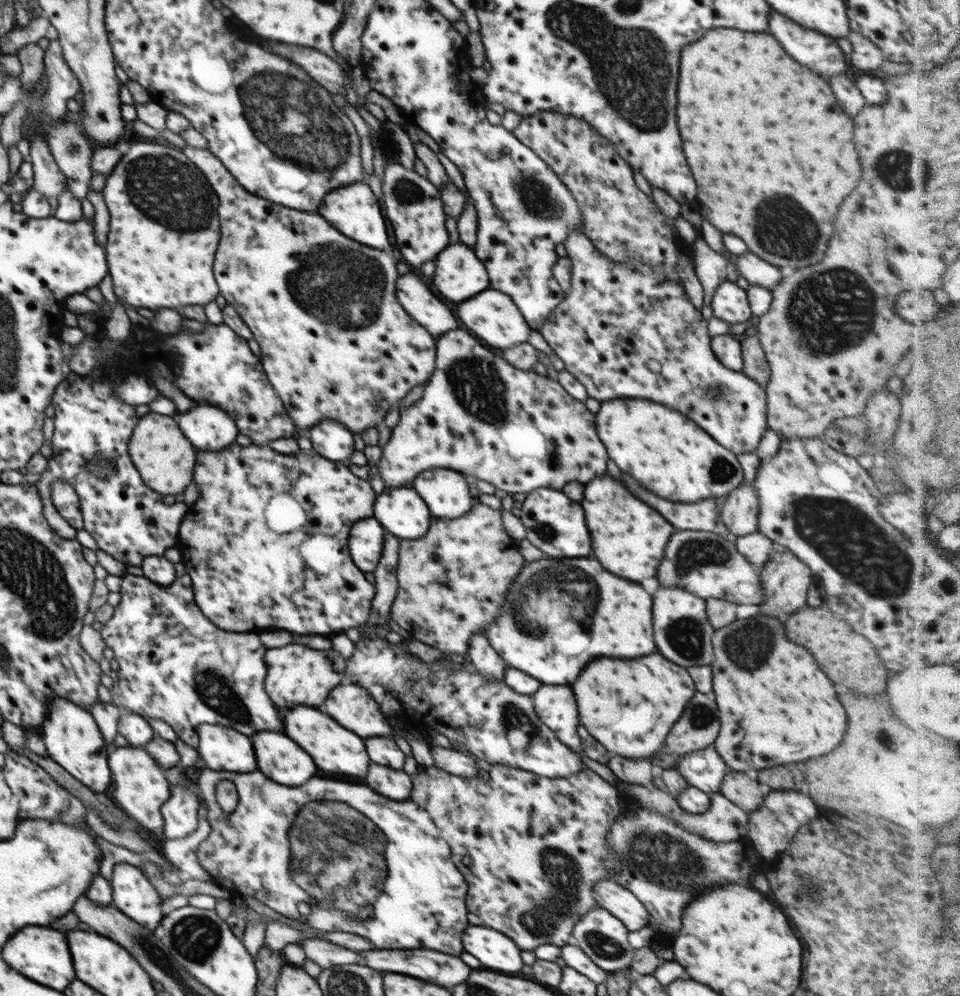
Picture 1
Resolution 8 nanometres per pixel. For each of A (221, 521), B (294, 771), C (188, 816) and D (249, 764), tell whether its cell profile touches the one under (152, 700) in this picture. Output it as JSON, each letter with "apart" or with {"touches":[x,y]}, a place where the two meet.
{"A":{"touches":[203,612]},"B":{"touches":[267,730]},"C":"apart","D":{"touches":[221,725]}}

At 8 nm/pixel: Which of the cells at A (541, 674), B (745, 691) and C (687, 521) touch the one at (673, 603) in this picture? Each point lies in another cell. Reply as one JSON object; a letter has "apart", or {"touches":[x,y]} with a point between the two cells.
{"A":{"touches":[652,624]},"B":{"touches":[712,647]},"C":"apart"}

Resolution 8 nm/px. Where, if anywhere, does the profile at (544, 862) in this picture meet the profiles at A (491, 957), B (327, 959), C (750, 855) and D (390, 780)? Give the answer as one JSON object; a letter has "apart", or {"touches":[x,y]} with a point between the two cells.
{"A":{"touches":[504,934]},"B":"apart","C":{"touches":[611,847]},"D":{"touches":[411,787]}}

